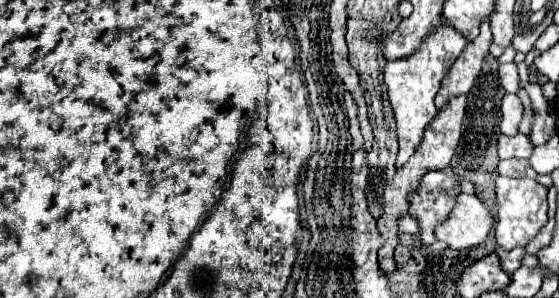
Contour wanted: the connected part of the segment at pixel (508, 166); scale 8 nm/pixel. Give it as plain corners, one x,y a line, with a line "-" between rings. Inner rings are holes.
516,158
500,160
498,162
498,174
500,176
510,176
510,178
522,178
522,176
536,178
536,172
532,170
530,162
528,160
516,160

